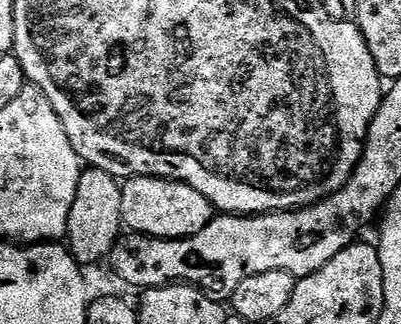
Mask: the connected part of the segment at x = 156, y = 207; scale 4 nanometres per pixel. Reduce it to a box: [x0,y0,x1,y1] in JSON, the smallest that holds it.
[121,176,213,240]

